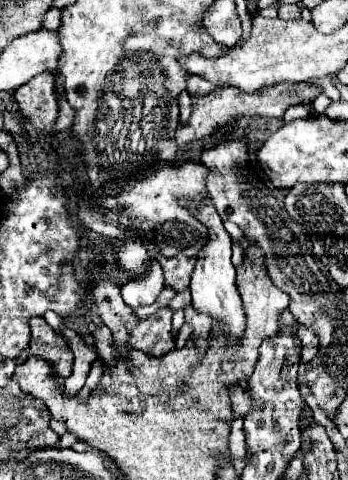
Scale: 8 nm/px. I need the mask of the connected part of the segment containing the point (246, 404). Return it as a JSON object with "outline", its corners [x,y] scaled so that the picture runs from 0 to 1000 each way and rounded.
{"outline":[[[661,802],[661,840],[672,869],[701,869],[713,852],[724,852],[724,827],[713,827],[713,815],[701,815],[690,802]]]}

